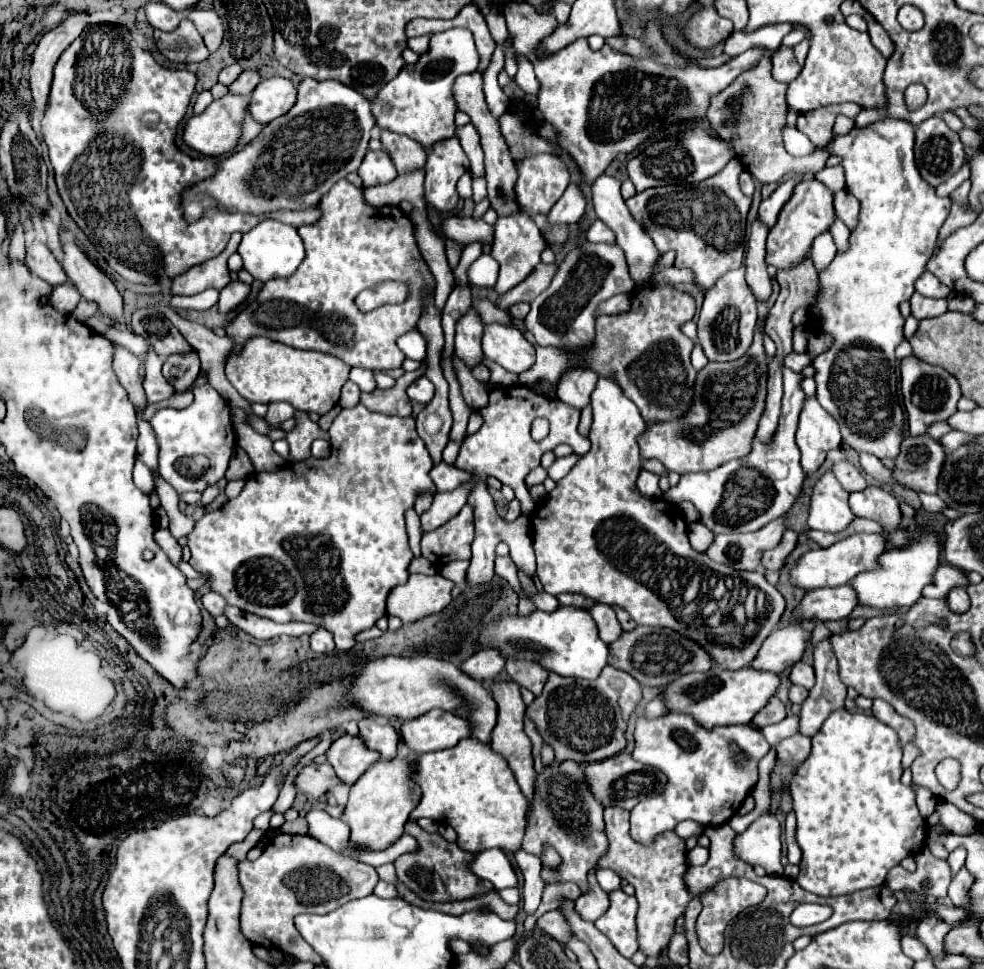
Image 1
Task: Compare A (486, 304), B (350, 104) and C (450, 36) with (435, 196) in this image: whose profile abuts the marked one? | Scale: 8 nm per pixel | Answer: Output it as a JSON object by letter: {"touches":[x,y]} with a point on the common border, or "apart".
{"A":"apart","B":"apart","C":{"touches":[440,142]}}

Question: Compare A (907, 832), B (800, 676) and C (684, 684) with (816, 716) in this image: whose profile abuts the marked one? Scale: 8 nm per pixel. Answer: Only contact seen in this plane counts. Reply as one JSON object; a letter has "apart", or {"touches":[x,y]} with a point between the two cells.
{"A":{"touches":[826,719]},"B":{"touches":[815,677]},"C":"apart"}

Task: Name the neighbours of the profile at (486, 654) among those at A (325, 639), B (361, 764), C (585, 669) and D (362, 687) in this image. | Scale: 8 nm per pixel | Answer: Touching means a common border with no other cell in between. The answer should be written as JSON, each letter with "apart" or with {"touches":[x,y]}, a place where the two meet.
{"A":"apart","B":"apart","C":{"touches":[497,648]},"D":{"touches":[468,674]}}

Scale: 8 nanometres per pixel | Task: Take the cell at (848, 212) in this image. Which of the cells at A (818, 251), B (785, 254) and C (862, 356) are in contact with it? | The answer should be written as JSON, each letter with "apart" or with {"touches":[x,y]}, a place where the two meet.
{"A":"apart","B":{"touches":[834,206]},"C":{"touches":[859,207]}}

